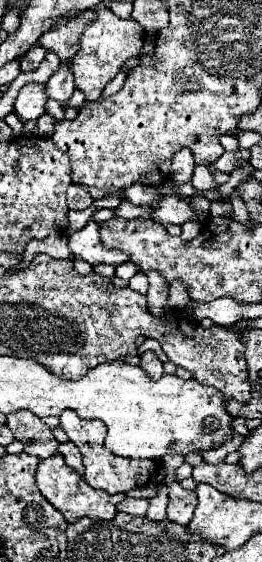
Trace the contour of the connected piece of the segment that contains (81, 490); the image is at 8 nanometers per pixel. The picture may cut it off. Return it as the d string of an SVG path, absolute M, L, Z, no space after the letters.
M52 455L44 461L40 461L38 465L38 471L36 471L36 483L38 483L38 489L40 493L46 497L48 503L52 503L68 523L74 523L76 519L80 517L90 517L90 519L114 519L116 515L116 505L126 497L122 493L118 495L110 495L106 491L98 491L98 489L92 489L84 479L82 475L78 475L72 467L68 467L64 463L64 457L62 455Z

